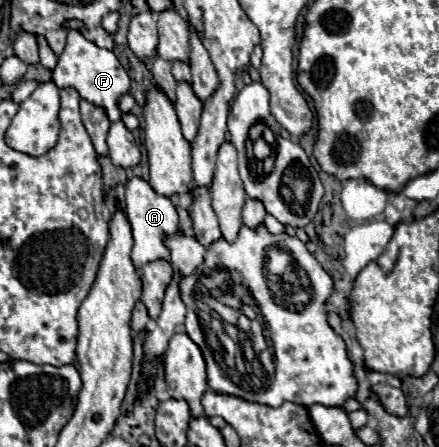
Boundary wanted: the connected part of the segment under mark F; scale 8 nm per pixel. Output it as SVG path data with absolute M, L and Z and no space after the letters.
M71 30L67 36L67 46L63 54L59 56L57 68L53 70L51 82L57 88L77 88L79 94L89 100L95 106L101 106L111 122L121 120L121 110L119 110L119 98L131 90L131 80L125 72L125 68L119 64L117 56L111 50L97 48L93 42L81 36L81 32Z

